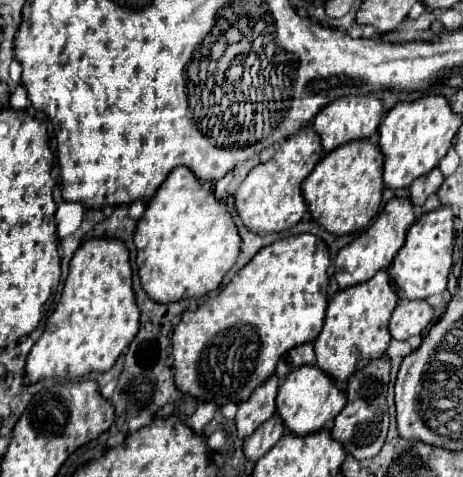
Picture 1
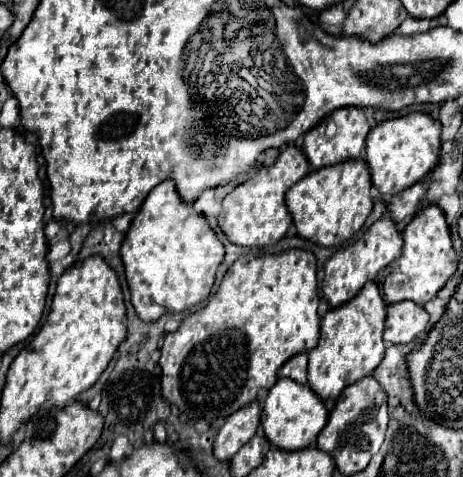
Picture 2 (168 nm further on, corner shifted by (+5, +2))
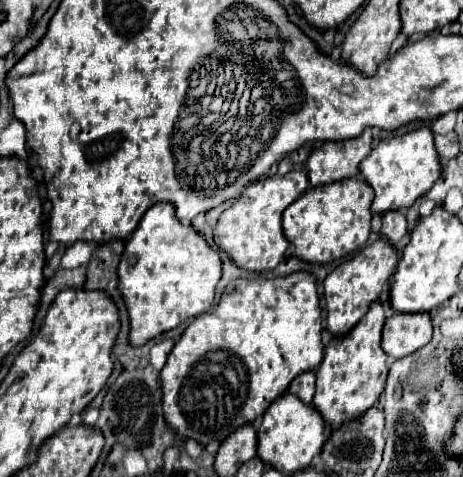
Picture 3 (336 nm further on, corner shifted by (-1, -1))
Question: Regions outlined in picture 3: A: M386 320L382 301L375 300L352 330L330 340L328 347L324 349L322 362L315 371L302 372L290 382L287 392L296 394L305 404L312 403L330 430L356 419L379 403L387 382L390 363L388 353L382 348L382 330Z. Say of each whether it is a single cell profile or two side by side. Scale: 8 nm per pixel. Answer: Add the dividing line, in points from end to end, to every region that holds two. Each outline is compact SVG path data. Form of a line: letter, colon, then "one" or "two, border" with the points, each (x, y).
A: two, border (315, 371), (314, 393), (311, 402)

